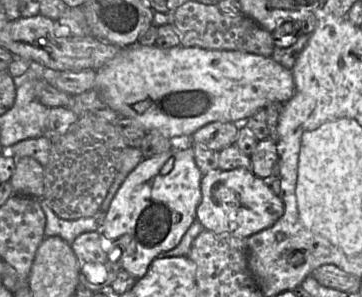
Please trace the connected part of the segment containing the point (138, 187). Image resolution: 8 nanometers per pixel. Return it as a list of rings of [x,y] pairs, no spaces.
[[[192,148],[171,149],[142,161],[126,177],[110,207],[100,220],[99,232],[111,242],[124,235],[131,238],[131,244],[123,243],[121,269],[139,280],[148,271],[152,261],[162,253],[175,248],[190,226],[196,221],[196,211],[202,200],[202,174],[196,165]]]

